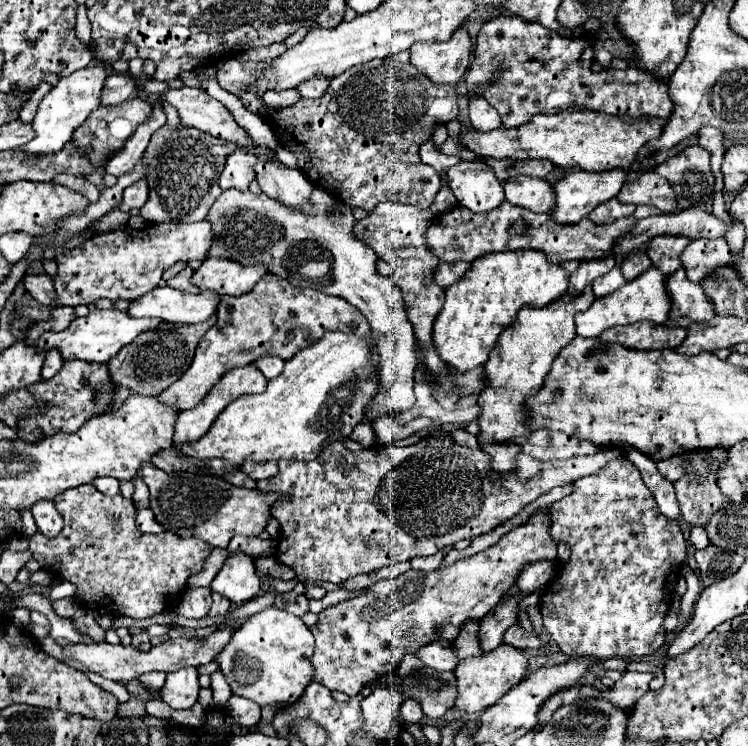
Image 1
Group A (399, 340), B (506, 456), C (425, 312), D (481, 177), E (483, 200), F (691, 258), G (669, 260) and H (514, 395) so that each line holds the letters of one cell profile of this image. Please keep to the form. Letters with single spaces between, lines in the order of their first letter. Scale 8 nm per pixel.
A
B H
C
D E
F
G

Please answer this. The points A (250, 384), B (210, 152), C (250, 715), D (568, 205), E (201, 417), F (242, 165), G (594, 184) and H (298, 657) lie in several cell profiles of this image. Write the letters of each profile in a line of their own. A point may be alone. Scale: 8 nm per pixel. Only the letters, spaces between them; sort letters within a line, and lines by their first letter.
A E
B
C
D G
F
H

